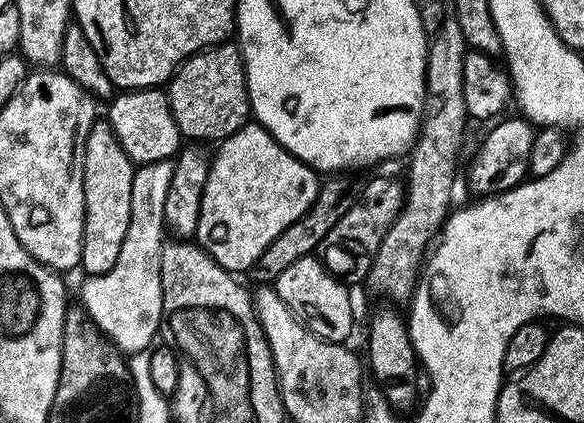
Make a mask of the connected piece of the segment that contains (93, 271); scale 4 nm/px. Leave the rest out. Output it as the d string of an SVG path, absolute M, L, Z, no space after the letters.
M96 119L85 142L84 156L84 232L81 250L82 271L87 276L100 276L113 270L117 254L121 254L121 242L125 242L125 230L129 230L129 198L133 194L133 174L136 165L121 150L121 144L113 134L106 119Z

